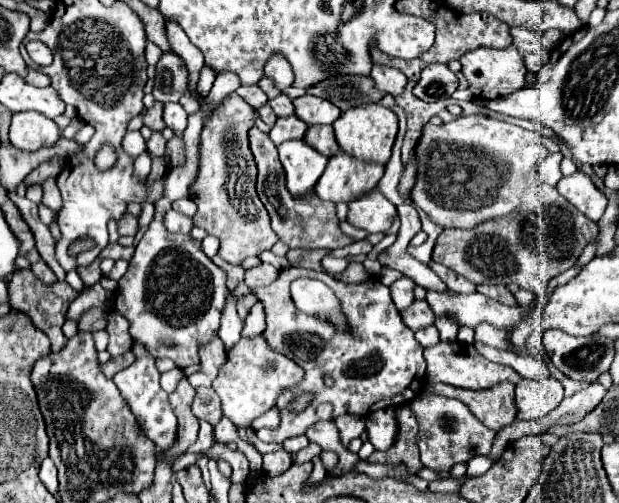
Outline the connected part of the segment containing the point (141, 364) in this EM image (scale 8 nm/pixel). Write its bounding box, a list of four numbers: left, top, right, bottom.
[114,342,176,450]

